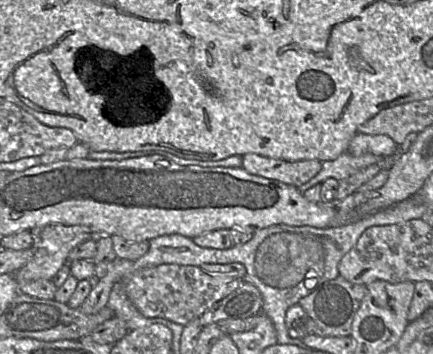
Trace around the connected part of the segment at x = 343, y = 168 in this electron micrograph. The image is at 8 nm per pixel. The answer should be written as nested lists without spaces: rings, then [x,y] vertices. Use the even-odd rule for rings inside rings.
[[[345,152],[333,161],[322,162],[320,172],[307,183],[298,187],[299,191],[304,193],[308,189],[317,184],[323,183],[329,178],[341,181],[353,175],[360,169],[379,162],[382,158],[383,157],[372,153],[366,153],[361,156],[353,156],[350,153]]]

